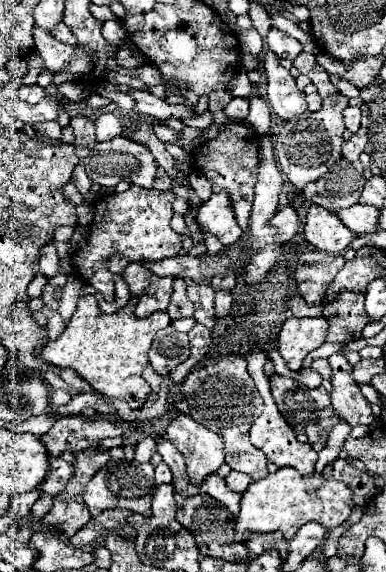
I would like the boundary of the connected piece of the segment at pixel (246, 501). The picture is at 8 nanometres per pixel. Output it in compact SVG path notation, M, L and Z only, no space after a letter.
M283 467L265 479L253 481L241 497L241 511L235 523L235 541L245 543L251 533L281 531L289 541L301 525L317 521L325 529L333 529L351 515L353 491L343 481L329 481L323 475L301 475L293 467Z

